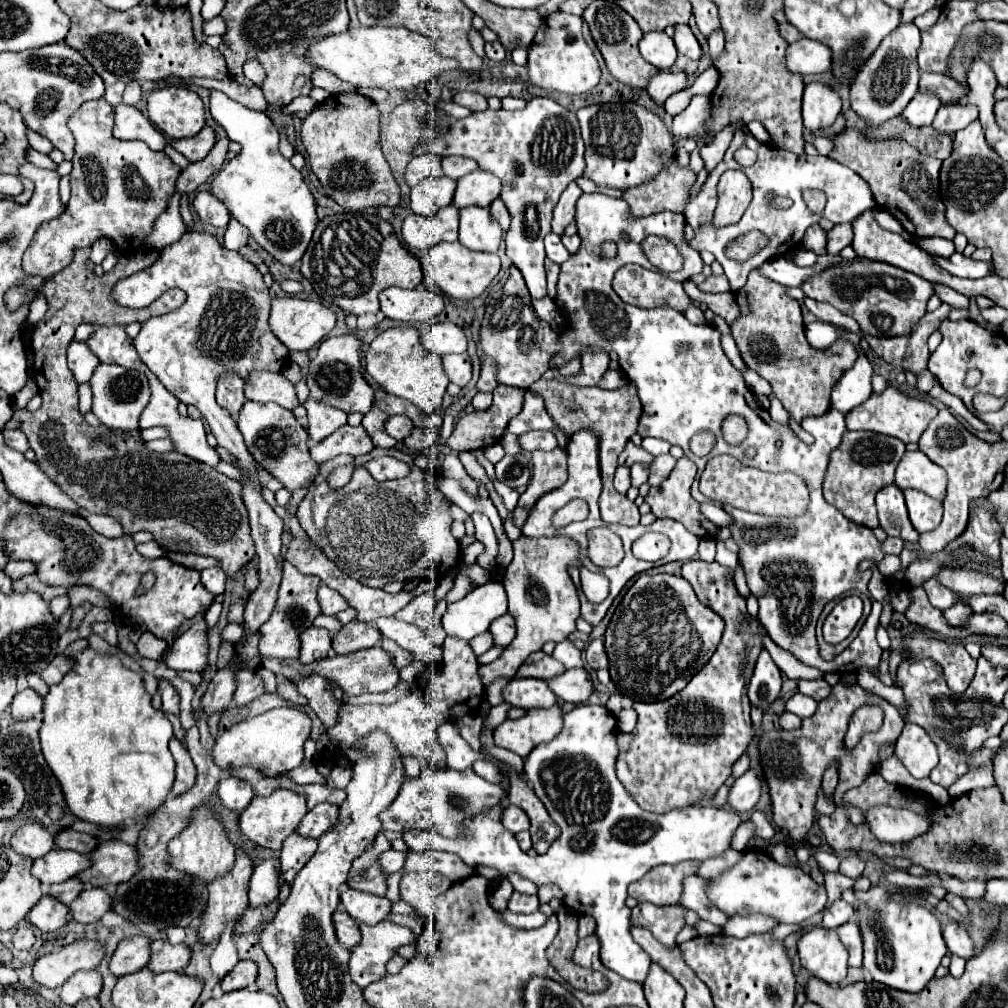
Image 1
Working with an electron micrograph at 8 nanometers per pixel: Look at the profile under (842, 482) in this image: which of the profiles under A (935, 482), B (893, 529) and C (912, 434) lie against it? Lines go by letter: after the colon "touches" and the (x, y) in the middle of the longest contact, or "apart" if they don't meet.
A: touches (897, 466)
B: touches (875, 504)
C: touches (879, 433)

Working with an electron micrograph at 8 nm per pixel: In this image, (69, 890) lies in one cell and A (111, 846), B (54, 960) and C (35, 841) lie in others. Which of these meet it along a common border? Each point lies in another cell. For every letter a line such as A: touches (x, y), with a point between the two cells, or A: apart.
A: touches (82, 881)
B: apart
C: apart

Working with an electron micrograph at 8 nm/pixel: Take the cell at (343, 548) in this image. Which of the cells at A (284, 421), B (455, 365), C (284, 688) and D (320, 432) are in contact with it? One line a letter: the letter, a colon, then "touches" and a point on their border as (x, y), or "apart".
A: touches (315, 476)
B: apart
C: apart
D: apart

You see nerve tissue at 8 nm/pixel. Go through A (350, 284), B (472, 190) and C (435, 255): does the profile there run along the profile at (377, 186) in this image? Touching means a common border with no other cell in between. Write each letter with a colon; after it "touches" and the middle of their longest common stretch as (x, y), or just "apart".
A: touches (360, 210)
B: apart
C: apart

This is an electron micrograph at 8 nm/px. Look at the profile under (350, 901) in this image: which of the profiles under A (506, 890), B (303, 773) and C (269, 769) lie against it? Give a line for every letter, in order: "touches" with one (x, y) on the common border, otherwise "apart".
A: apart
B: apart
C: apart

